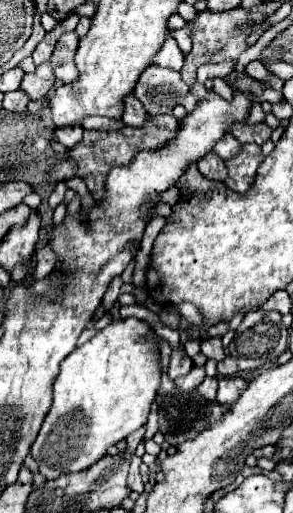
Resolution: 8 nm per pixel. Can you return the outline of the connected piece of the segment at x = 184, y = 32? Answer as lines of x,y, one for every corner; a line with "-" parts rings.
187,23
186,27
182,27
182,29
178,29
178,31
168,31
168,35
170,35
172,39
176,39
176,43
178,43
178,47
182,49
184,55
188,55
192,49
190,31
191,23

